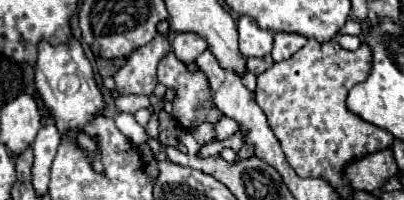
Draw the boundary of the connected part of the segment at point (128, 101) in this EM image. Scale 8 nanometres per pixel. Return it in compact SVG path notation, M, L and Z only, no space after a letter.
M124 95L116 99L116 109L126 113L136 113L138 109L148 109L150 101L144 95Z

